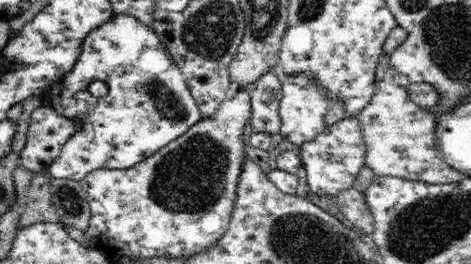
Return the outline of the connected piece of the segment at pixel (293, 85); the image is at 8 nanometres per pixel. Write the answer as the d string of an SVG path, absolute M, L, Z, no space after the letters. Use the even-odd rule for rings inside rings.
M282 76L282 80L279 133L292 144L310 142L325 130L323 113L329 109L330 103L305 79Z

